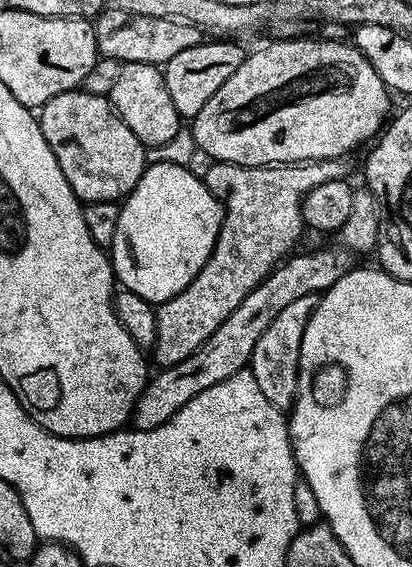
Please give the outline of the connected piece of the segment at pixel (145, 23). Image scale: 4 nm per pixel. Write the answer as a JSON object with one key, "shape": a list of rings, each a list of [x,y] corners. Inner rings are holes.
{"shape":[[[125,16],[122,22],[96,23],[97,48],[104,57],[114,58],[121,63],[138,62],[161,66],[169,62],[179,52],[187,52],[187,48],[195,48],[203,41],[203,32],[198,26],[190,22],[183,22],[176,18],[156,18],[155,16]]]}

